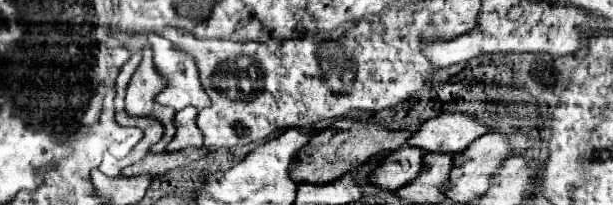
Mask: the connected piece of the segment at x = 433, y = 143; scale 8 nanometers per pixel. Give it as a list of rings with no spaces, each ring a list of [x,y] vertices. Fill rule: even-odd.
[[[440,114],[424,122],[406,144],[420,146],[424,152],[456,154],[464,150],[472,140],[488,132],[488,126],[480,124],[472,116],[464,114]]]

